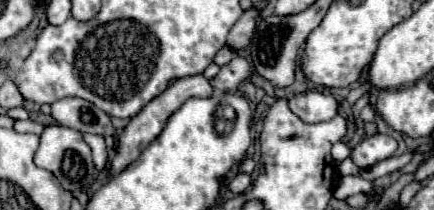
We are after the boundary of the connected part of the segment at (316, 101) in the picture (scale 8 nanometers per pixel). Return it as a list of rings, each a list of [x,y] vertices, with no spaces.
[[[304,91],[304,93],[296,93],[290,99],[290,109],[304,123],[322,123],[322,121],[330,121],[338,113],[338,103],[332,95],[320,91]]]

